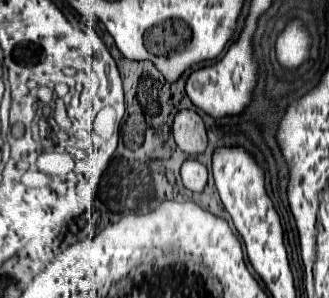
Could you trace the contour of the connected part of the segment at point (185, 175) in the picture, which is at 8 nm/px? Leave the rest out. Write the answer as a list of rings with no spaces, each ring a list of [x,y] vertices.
[[[186,159],[182,163],[180,175],[182,175],[184,187],[194,193],[200,193],[208,181],[208,169],[202,163],[198,163],[196,159]]]

